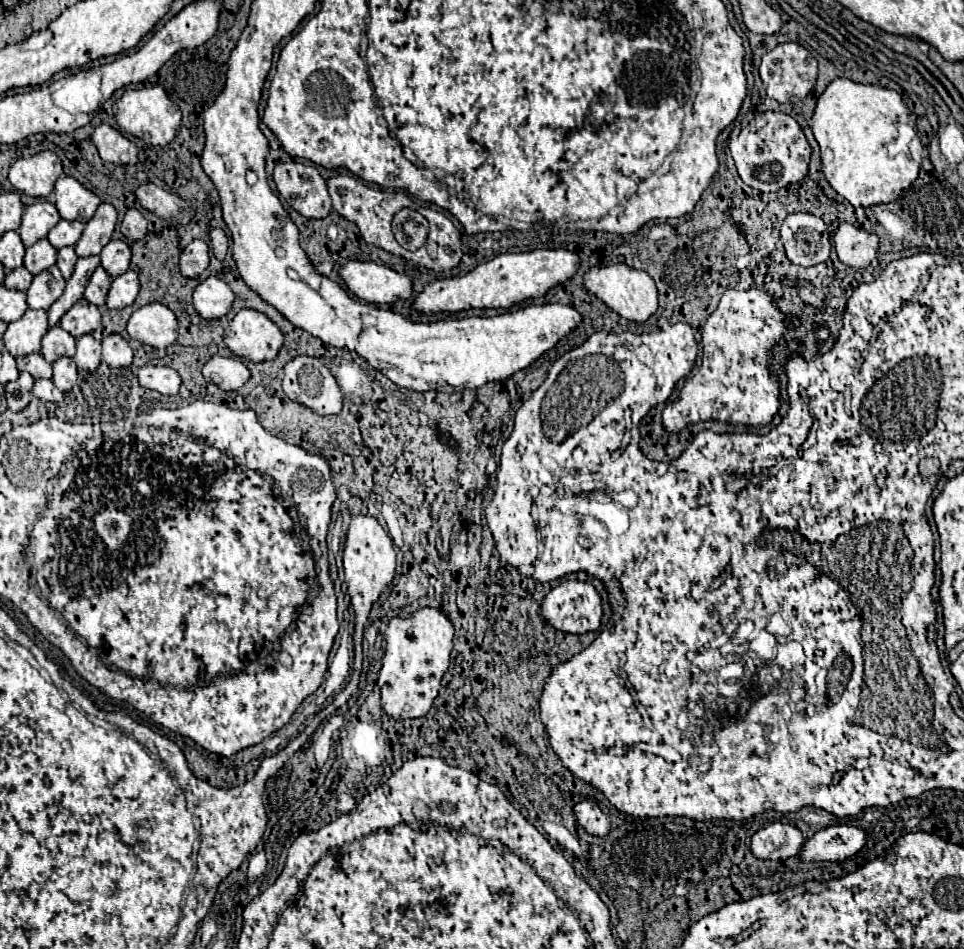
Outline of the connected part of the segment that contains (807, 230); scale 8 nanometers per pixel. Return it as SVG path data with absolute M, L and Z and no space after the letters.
M808 212L790 214L780 228L780 238L792 264L814 266L830 256L828 228L818 216Z

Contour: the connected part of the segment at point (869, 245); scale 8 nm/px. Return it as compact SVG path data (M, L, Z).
M840 222L834 234L834 248L842 264L860 270L876 260L878 236L850 222Z

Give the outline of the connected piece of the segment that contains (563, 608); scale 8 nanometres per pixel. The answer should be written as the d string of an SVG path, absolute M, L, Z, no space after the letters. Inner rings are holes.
M566 580L552 588L540 608L540 614L556 628L562 632L570 634L586 634L594 632L600 628L602 622L602 596L600 592L590 584L590 582L580 582L580 580Z

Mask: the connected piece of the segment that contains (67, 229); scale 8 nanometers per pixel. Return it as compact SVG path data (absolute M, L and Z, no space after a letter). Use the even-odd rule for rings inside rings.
M60 220L58 226L54 226L54 230L50 230L50 234L46 236L50 240L50 244L54 248L64 248L64 246L72 246L78 242L78 238L82 236L84 230L84 222L80 220Z

